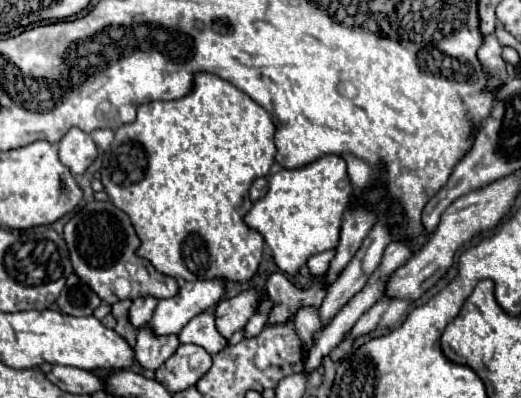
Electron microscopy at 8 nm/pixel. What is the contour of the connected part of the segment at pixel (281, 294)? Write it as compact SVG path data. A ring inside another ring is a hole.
M276 272L268 278L266 292L268 292L270 300L276 304L270 312L268 322L282 324L282 322L286 322L286 318L290 318L302 306L320 308L320 304L328 292L328 282L326 282L326 278L320 276L320 278L314 278L314 282L308 290L298 290L296 286L292 286L288 282L288 278L284 274Z

